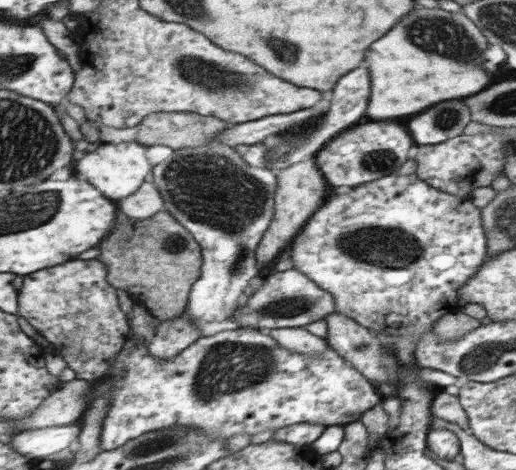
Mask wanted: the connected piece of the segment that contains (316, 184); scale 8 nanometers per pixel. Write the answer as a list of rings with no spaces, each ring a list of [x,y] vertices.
[[[309,160],[295,162],[279,170],[277,175],[279,175],[279,196],[275,196],[275,224],[271,224],[271,232],[263,236],[263,244],[259,244],[259,267],[267,266],[302,231],[309,216],[315,213],[325,198],[325,182],[315,164]]]

